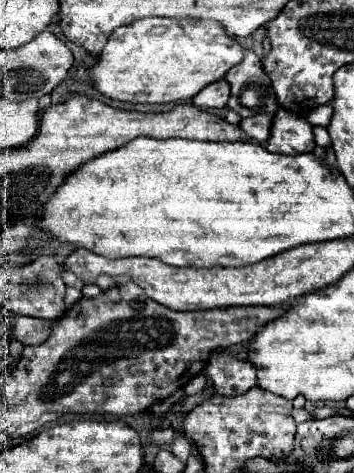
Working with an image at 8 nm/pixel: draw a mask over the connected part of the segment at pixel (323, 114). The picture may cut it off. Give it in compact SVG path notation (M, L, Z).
M330 104L318 106L316 110L312 110L308 114L308 122L316 124L316 126L328 126L328 122L330 122Z

